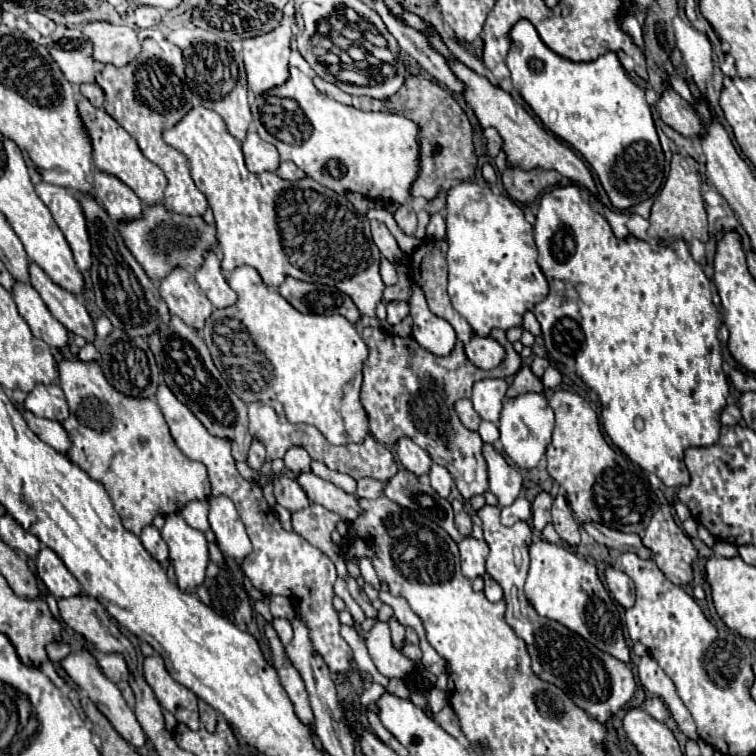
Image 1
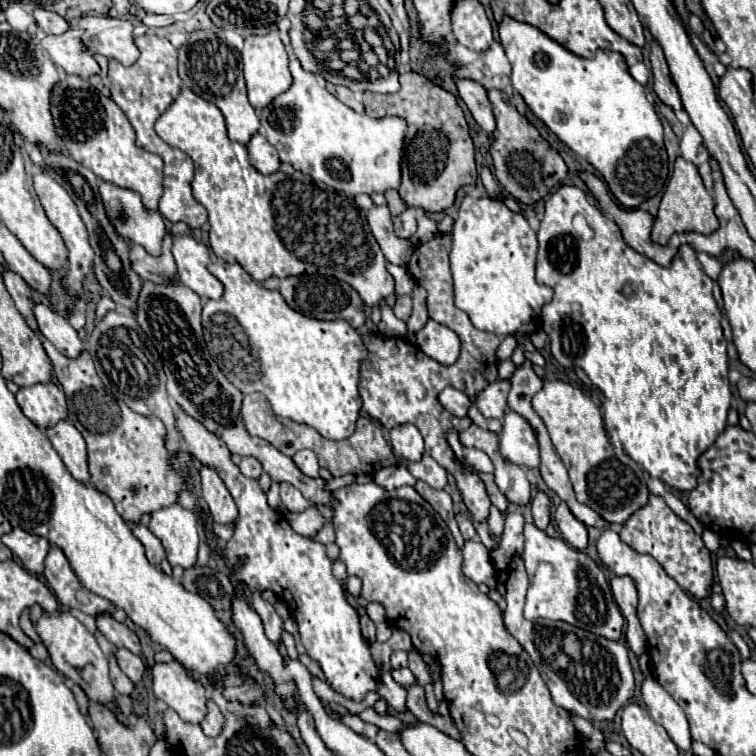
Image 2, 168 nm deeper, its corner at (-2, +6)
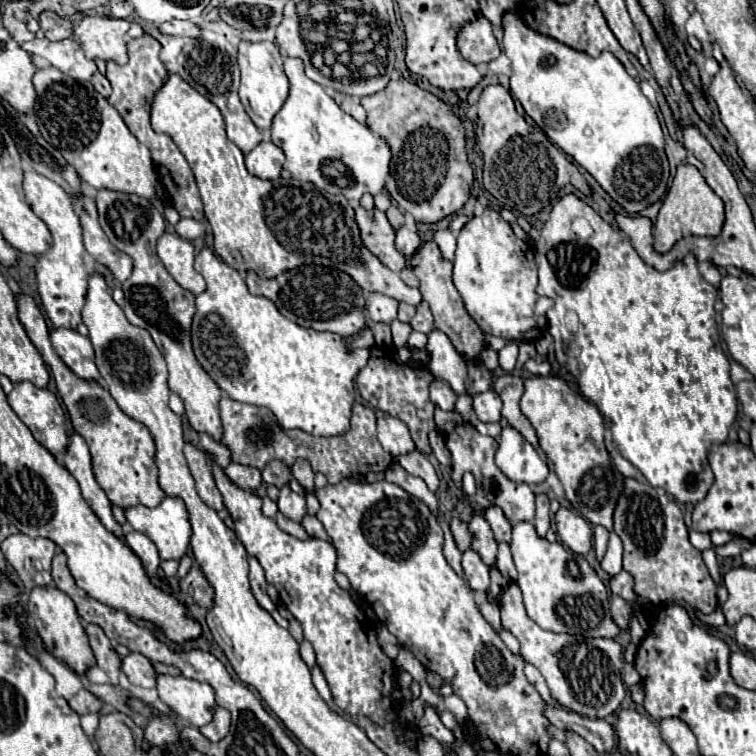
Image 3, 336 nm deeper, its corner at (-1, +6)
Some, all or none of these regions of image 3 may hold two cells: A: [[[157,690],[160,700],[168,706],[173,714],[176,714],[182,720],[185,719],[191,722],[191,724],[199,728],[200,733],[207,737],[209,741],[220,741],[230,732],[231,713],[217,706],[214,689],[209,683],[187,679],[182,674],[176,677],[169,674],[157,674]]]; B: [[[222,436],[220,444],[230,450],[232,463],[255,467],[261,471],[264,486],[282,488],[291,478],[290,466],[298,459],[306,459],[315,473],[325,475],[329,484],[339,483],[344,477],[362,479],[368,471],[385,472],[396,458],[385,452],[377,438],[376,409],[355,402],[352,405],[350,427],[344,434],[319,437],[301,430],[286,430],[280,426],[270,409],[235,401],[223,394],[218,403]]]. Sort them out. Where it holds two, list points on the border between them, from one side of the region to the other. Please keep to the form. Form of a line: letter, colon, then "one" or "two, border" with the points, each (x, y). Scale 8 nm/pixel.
A: two, border (216, 705), (211, 720), (199, 728)
B: two, border (289, 467), (275, 459), (261, 472)

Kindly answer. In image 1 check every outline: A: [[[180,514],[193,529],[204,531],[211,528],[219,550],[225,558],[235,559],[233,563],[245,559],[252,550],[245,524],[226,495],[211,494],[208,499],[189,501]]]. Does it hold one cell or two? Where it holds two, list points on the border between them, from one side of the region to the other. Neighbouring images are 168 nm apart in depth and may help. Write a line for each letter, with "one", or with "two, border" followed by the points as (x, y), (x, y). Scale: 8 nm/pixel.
A: two, border (208, 499), (207, 517), (210, 527)

